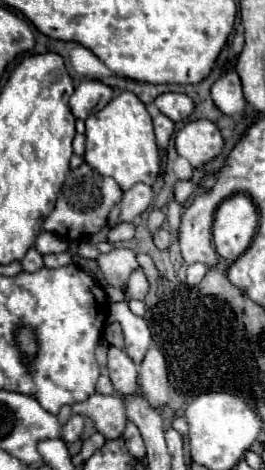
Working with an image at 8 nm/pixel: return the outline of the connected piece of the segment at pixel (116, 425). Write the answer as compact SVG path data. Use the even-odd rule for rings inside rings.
M90 396L90 400L82 402L82 404L74 404L72 406L74 414L80 416L88 416L96 430L100 434L104 434L104 438L114 440L120 438L124 432L124 426L128 422L126 418L126 406L124 400L120 396Z

